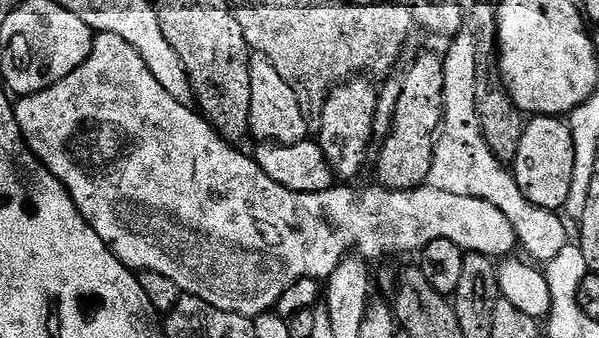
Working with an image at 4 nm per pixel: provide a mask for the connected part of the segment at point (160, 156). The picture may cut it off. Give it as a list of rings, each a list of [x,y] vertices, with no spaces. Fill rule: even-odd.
[[[98,33],[93,38],[91,53],[67,79],[59,79],[51,87],[47,87],[38,93],[29,93],[16,102],[17,122],[19,131],[23,139],[29,144],[29,149],[36,155],[40,161],[45,164],[47,171],[63,183],[63,187],[71,195],[75,207],[87,219],[89,226],[107,243],[109,250],[120,259],[123,264],[128,265],[134,271],[150,269],[159,271],[159,275],[167,275],[175,287],[179,287],[182,294],[198,297],[211,307],[219,307],[228,313],[236,313],[242,319],[252,319],[260,313],[270,312],[276,306],[279,295],[304,277],[314,279],[327,279],[335,271],[342,257],[349,254],[356,254],[362,259],[369,257],[385,257],[388,253],[413,253],[416,254],[431,239],[451,239],[465,253],[481,253],[492,259],[505,259],[510,256],[509,253],[514,248],[518,248],[519,242],[507,215],[499,207],[487,203],[483,199],[475,199],[467,195],[451,195],[451,191],[439,191],[431,188],[428,183],[419,189],[384,189],[382,185],[376,183],[370,184],[370,189],[365,189],[362,193],[356,193],[353,189],[337,189],[330,187],[327,191],[318,193],[300,193],[291,191],[275,179],[271,179],[257,166],[256,160],[245,153],[240,153],[240,148],[234,147],[230,142],[225,141],[218,135],[217,130],[201,116],[196,108],[179,103],[163,91],[163,87],[155,80],[155,75],[147,71],[147,63],[143,63],[143,55],[127,43],[127,39],[119,39],[119,35],[114,33]]]

